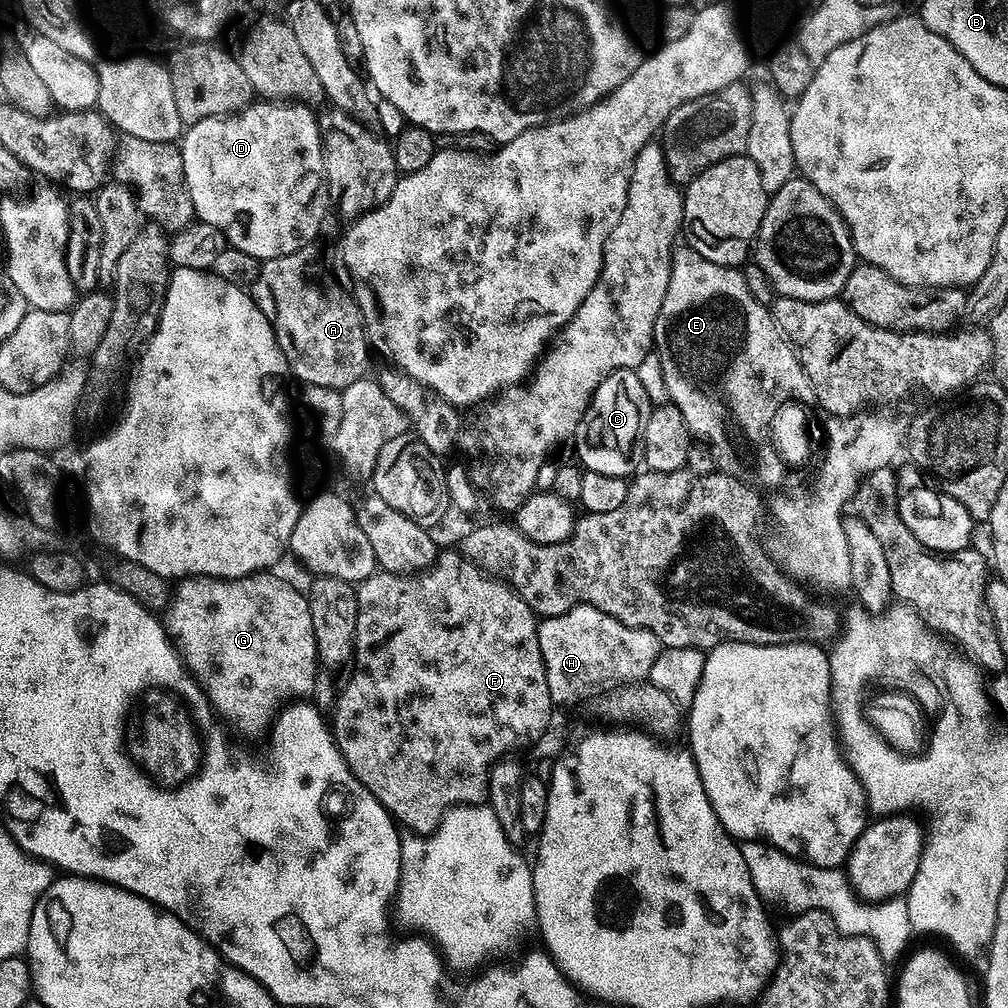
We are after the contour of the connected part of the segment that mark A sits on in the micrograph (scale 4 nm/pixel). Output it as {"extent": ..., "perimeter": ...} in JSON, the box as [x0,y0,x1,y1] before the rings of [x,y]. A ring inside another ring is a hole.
{"extent":[250,247,368,390],"perimeter":[[[315,247],[299,248],[294,254],[282,254],[275,256],[269,260],[263,261],[260,265],[260,273],[258,278],[252,284],[250,295],[255,300],[257,306],[262,310],[262,314],[272,323],[272,329],[276,335],[278,346],[282,350],[282,354],[288,363],[288,371],[293,377],[300,379],[301,385],[313,384],[314,386],[328,386],[330,388],[339,388],[343,390],[346,386],[350,386],[352,382],[358,382],[365,379],[368,368],[368,332],[364,329],[364,316],[360,313],[360,308],[356,305],[356,300],[335,280],[334,277],[328,276],[326,269],[320,265],[320,260],[316,257]]]}

